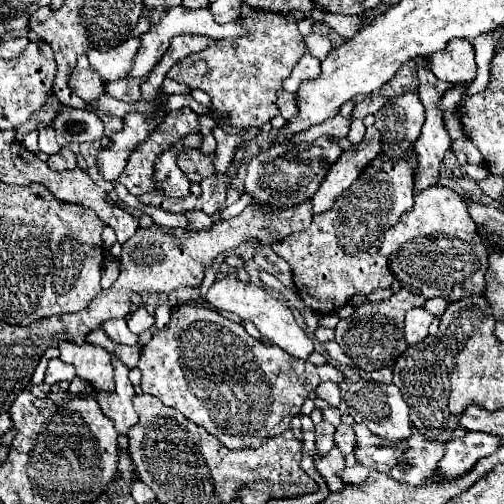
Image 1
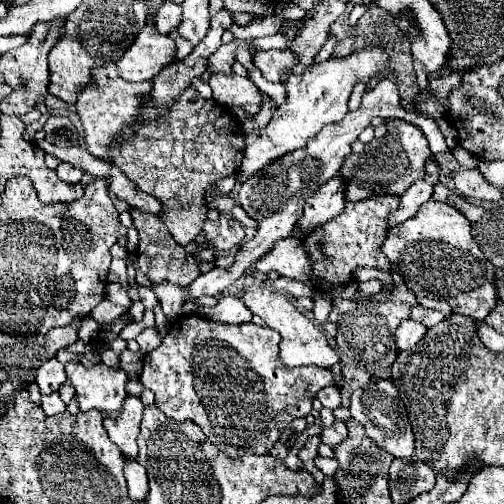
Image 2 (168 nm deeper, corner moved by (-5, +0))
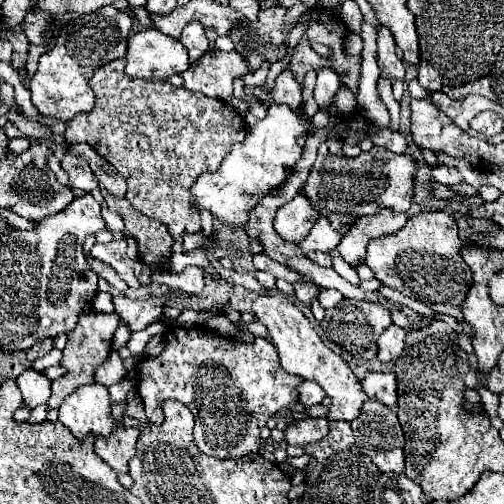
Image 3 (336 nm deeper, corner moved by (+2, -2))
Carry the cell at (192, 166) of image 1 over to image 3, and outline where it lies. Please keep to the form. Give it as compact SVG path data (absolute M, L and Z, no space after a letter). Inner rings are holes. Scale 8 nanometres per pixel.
M125 58L113 60L101 66L89 86L93 88L97 102L91 112L75 116L67 122L65 138L69 144L87 142L99 156L117 168L117 172L127 180L125 198L145 216L165 224L167 232L179 240L185 232L199 232L201 220L199 212L189 204L189 186L201 172L217 172L223 156L229 148L239 142L239 126L245 126L243 116L223 100L209 98L201 92L191 92L187 88L173 88L167 84L155 86L155 80L129 78L125 72Z

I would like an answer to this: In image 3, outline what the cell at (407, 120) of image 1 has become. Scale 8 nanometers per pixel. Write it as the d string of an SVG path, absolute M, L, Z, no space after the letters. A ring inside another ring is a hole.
M321 144L315 168L305 182L303 192L315 204L315 208L327 216L339 234L345 234L353 226L357 214L377 214L383 206L391 206L395 212L409 210L415 198L415 178L417 160L411 154L395 154L387 148L373 148L357 158L341 158ZM365 202L365 204L361 204Z

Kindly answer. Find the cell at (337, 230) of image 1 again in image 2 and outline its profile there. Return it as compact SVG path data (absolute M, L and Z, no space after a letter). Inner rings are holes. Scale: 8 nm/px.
M374 196L354 204L350 202L342 214L334 216L324 226L318 226L312 234L308 234L308 238L304 238L304 248L320 282L348 284L358 268L380 268L390 272L390 262L380 246L388 234L386 216L396 210L398 200L398 196Z

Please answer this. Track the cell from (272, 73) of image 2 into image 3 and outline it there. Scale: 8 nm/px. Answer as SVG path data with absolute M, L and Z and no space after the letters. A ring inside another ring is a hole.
M207 52L199 62L191 64L181 76L185 88L193 92L203 92L211 98L229 100L233 80L249 72L249 62L235 52Z

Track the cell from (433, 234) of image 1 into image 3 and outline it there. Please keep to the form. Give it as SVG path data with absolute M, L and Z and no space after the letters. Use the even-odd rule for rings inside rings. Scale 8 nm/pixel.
M419 212L395 234L375 238L367 246L365 264L381 284L427 304L431 310L461 320L461 300L469 292L473 274L461 256L457 222L447 212Z

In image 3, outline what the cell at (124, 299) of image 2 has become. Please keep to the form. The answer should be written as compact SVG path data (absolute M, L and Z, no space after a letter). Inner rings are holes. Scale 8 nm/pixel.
M99 292L93 300L95 312L113 312L113 296L109 292Z

